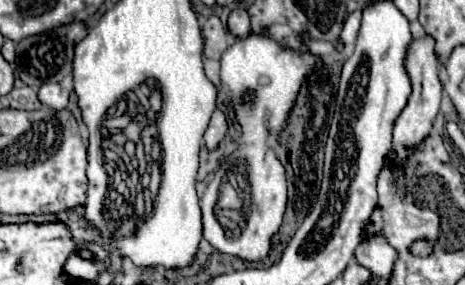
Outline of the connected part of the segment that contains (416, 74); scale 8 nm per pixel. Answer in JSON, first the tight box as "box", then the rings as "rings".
{"box":[394,34,442,152],"rings":[[[424,34],[410,42],[404,58],[404,70],[410,78],[412,94],[408,98],[406,108],[400,112],[400,116],[394,122],[394,152],[398,152],[398,144],[418,144],[418,140],[424,140],[430,134],[432,122],[440,108],[442,82],[438,78],[438,58],[434,52],[434,38],[430,34]]]}

